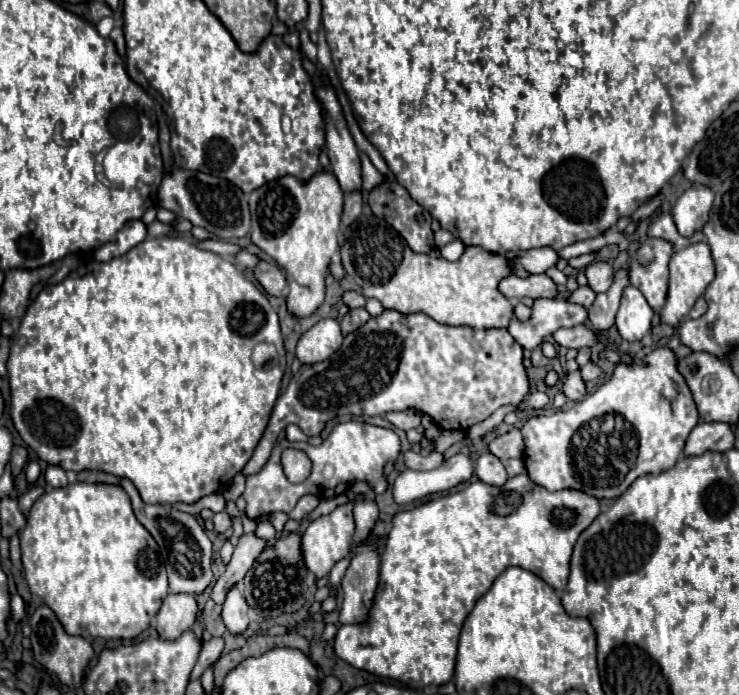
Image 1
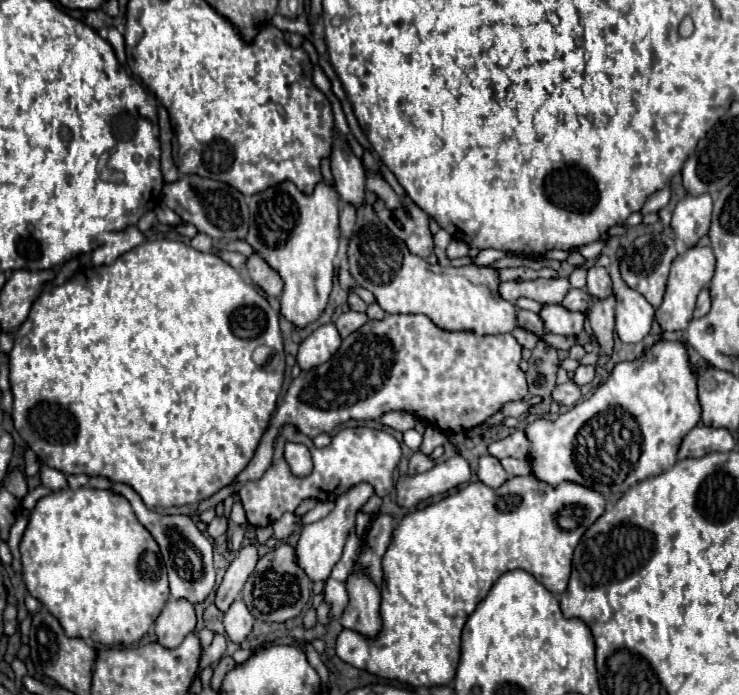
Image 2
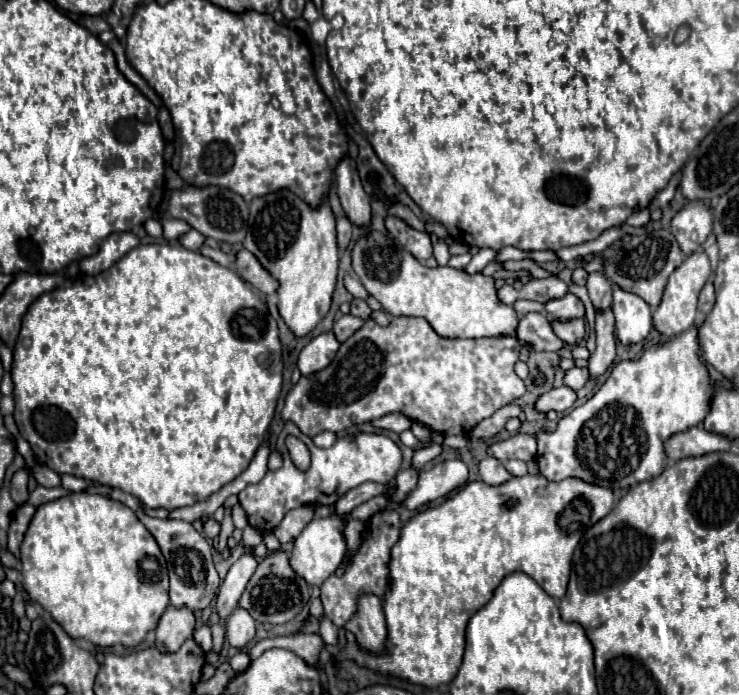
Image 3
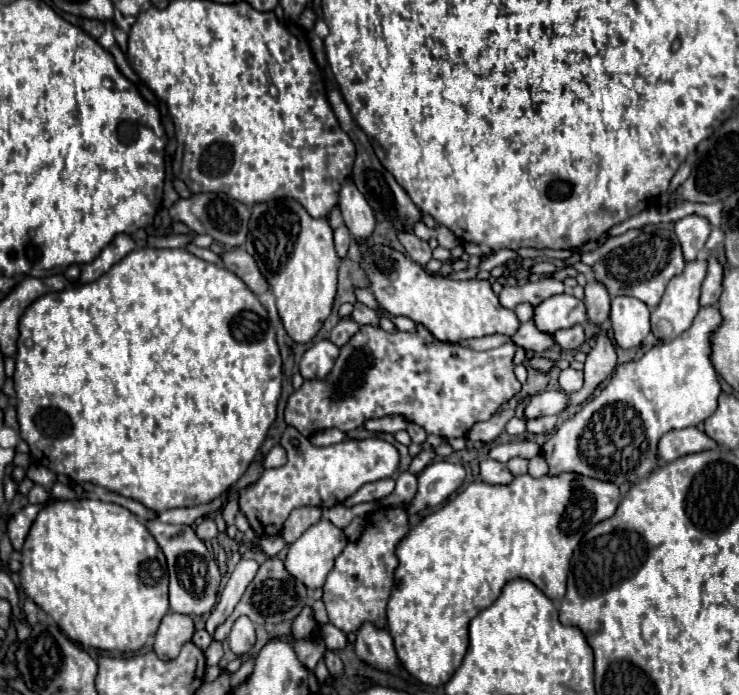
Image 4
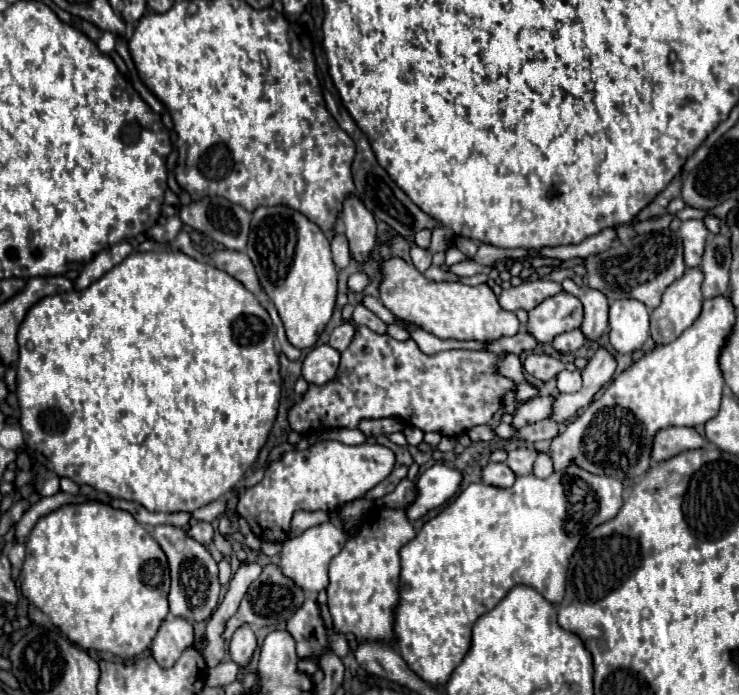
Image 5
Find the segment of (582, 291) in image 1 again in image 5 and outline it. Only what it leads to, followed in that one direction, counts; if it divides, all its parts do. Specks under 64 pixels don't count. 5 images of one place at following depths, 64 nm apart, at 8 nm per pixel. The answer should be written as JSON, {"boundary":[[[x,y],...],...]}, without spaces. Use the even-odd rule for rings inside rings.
{"boundary":[[[560,292],[546,298],[528,312],[528,330],[536,336],[538,342],[548,344],[554,340],[554,336],[580,328],[582,320],[582,302],[568,292]]]}

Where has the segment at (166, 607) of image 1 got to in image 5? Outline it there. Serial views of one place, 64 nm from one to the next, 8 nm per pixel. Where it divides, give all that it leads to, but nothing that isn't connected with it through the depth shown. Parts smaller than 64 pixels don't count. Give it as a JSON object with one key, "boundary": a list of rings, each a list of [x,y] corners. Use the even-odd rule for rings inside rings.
{"boundary":[[[168,616],[154,642],[152,642],[152,656],[162,668],[170,668],[182,654],[184,648],[194,644],[194,628],[188,620],[180,620],[180,616]]]}

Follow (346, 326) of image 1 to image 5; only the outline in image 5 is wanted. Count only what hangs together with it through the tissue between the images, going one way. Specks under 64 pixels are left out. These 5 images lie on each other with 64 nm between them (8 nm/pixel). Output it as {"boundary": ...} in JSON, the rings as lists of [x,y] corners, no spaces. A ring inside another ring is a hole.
{"boundary":[[[344,322],[344,324],[340,324],[338,328],[334,328],[334,332],[330,334],[330,340],[328,340],[328,344],[330,344],[332,348],[336,348],[338,352],[342,352],[342,350],[344,350],[344,348],[348,348],[348,344],[352,342],[352,336],[354,336],[354,332],[356,332],[354,324],[350,324],[350,322]]]}

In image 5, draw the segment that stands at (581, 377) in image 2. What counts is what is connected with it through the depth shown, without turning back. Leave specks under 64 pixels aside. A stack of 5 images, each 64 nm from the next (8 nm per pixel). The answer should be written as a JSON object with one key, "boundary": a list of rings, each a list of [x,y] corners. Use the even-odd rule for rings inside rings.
{"boundary":[[[562,370],[558,374],[558,390],[560,392],[578,392],[582,388],[582,376],[578,370]]]}

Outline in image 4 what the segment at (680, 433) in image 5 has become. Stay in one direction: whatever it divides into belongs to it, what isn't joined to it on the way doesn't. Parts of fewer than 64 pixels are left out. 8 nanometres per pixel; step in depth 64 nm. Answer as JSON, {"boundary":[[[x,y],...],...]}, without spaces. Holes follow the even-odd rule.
{"boundary":[[[682,428],[682,430],[672,430],[660,438],[658,456],[662,462],[672,462],[680,456],[704,452],[716,446],[718,444],[710,436],[706,436],[706,432],[700,432],[698,428]]]}

